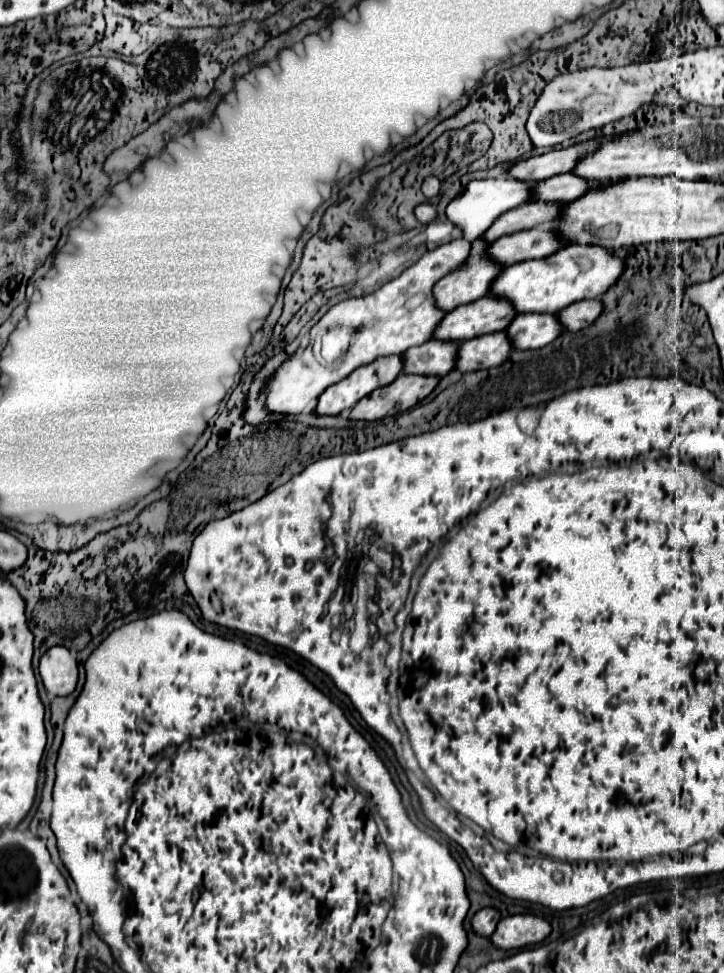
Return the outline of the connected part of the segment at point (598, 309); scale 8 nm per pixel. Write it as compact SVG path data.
M580 300L560 312L560 320L566 326L566 330L582 330L584 326L590 326L604 310L602 300Z

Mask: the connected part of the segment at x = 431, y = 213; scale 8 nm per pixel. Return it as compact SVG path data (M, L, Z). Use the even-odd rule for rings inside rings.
M420 204L420 206L416 206L416 218L418 218L418 222L420 224L428 224L428 222L432 222L432 220L436 220L436 208L432 206L432 204Z

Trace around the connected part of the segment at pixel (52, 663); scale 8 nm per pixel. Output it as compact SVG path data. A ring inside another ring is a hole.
M54 646L40 660L40 678L46 692L68 696L78 684L78 664L64 646Z

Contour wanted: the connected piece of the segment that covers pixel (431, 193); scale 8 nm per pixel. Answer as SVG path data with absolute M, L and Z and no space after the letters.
M434 176L426 178L424 184L422 184L422 192L424 192L426 198L434 198L434 196L440 192L440 180L434 178Z

